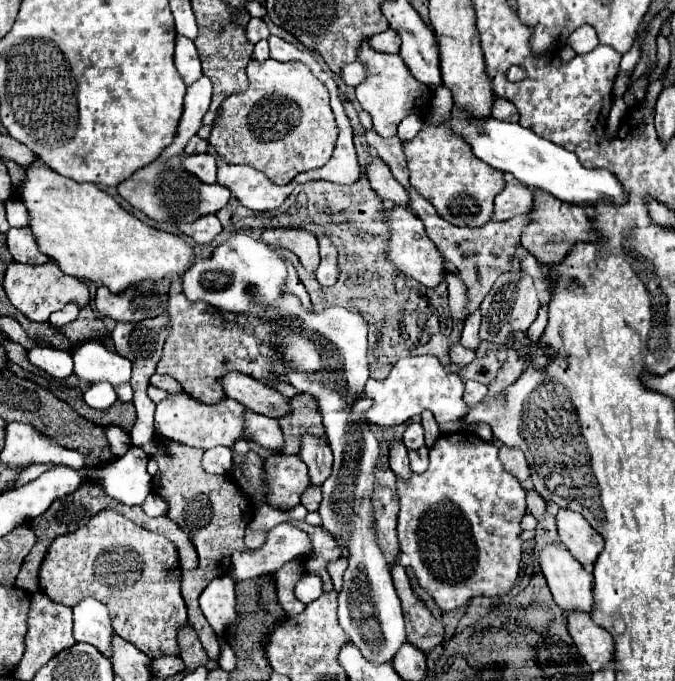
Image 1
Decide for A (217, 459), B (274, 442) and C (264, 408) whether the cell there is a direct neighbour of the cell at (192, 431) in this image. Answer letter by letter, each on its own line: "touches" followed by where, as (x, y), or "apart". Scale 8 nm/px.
A: touches (218, 445)
B: touches (244, 425)
C: touches (238, 401)

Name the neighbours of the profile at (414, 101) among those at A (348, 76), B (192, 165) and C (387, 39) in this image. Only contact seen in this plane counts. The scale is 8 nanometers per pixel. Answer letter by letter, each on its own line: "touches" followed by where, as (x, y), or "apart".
A: touches (363, 70)
B: apart
C: touches (378, 50)

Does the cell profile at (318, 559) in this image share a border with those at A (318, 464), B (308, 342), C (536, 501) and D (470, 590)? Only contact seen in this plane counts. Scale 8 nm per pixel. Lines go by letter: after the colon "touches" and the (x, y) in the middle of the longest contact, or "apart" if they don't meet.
A: apart
B: touches (332, 535)
C: apart
D: apart

